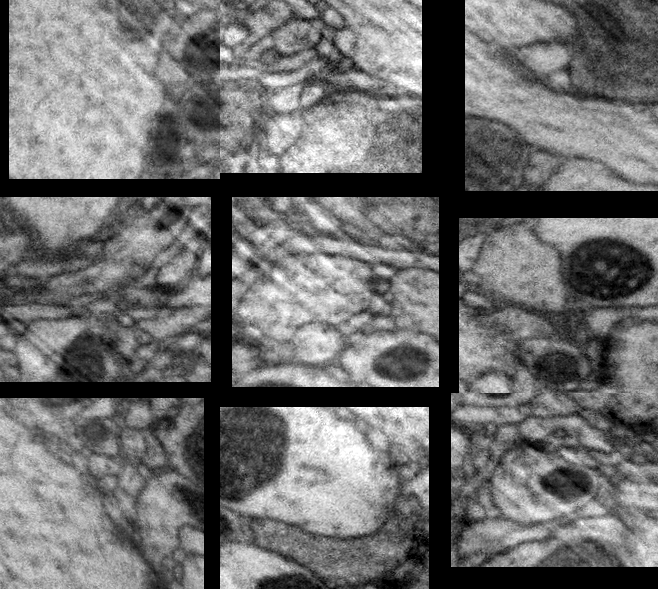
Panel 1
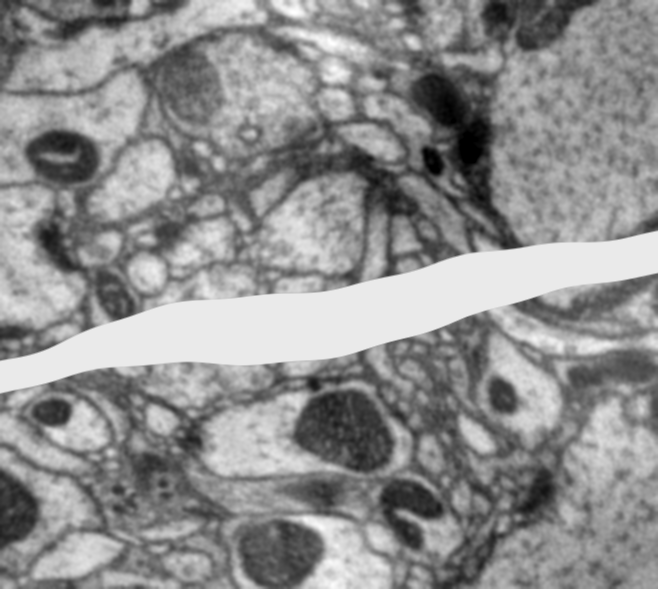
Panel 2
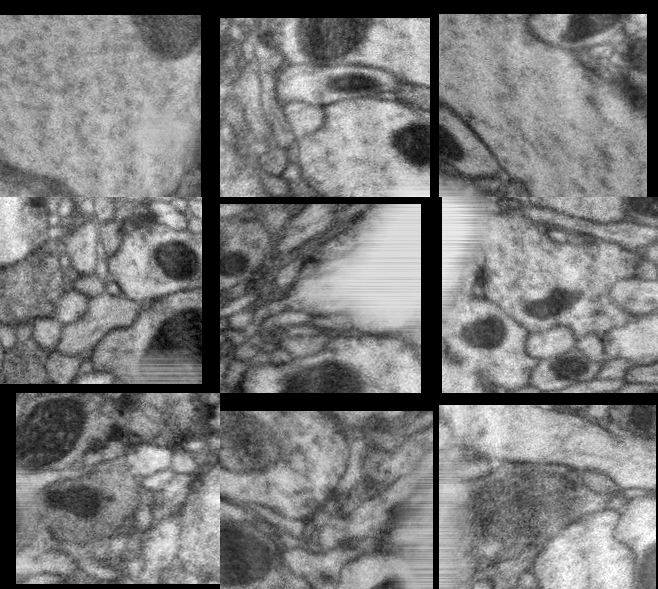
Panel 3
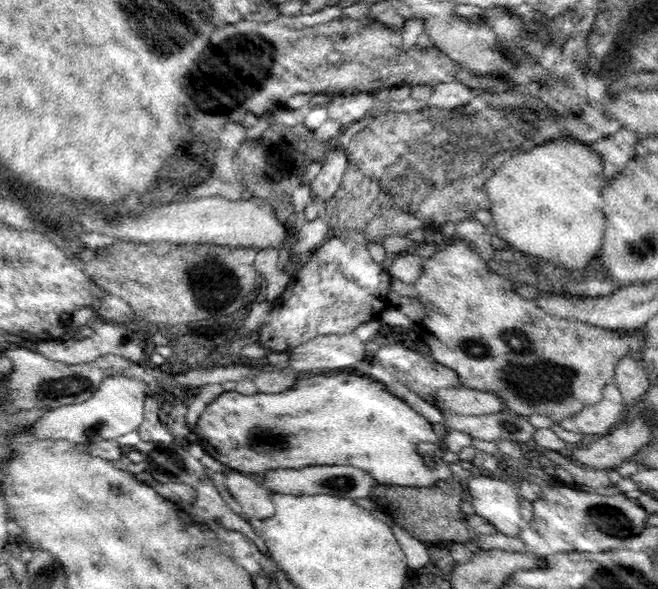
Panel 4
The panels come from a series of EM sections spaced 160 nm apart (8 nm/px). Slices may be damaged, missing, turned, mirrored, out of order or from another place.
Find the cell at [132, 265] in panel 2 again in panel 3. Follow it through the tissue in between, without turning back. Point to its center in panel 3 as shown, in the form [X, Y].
[557, 341]

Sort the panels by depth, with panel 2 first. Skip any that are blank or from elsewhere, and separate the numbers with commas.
2, 1, 3, 4

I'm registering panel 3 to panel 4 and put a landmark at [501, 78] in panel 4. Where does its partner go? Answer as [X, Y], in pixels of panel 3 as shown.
[540, 450]

